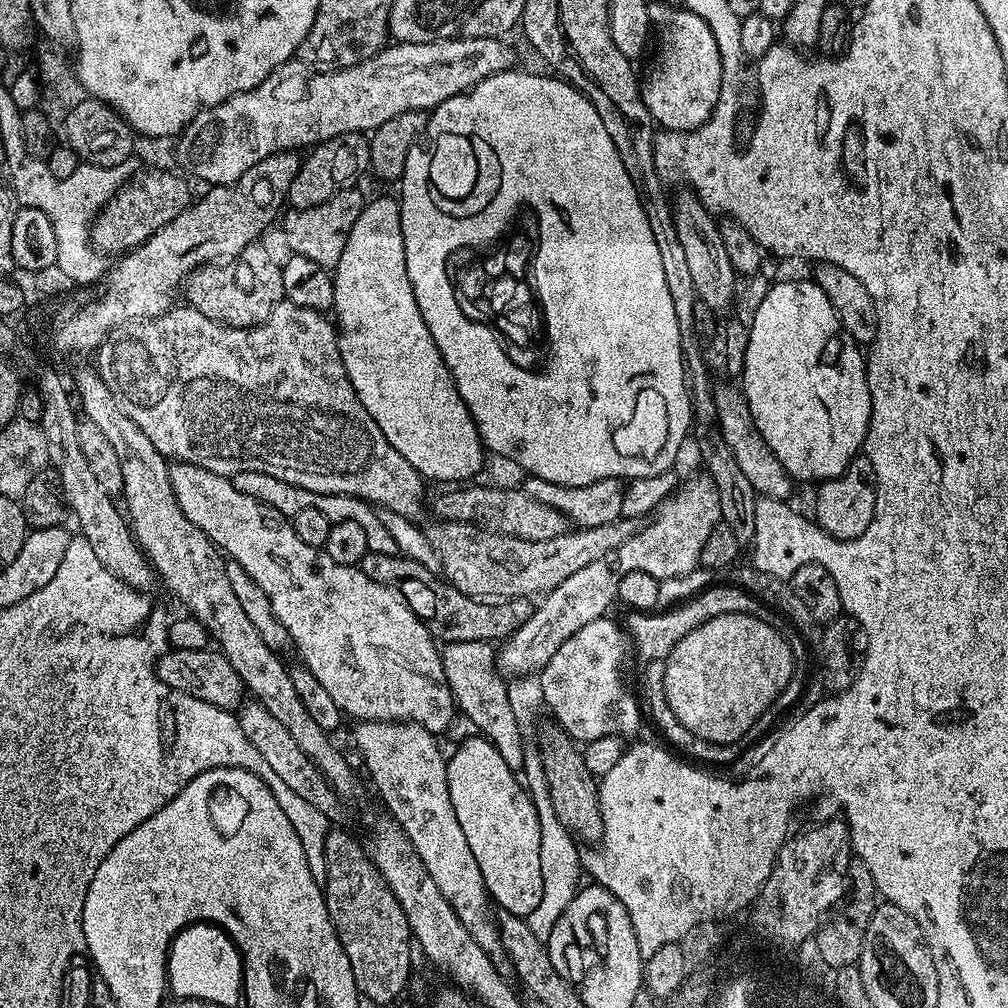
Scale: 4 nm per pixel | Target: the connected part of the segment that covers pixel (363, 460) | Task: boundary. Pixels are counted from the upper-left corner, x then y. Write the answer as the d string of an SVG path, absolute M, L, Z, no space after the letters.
M283 299L278 302L278 306L274 306L274 310L270 310L270 314L261 324L256 324L252 328L231 328L230 326L219 324L210 318L206 318L206 314L198 314L198 310L194 310L193 308L187 306L174 306L169 312L164 312L161 316L151 316L149 320L133 320L127 324L119 324L118 327L116 327L113 332L110 332L108 337L100 343L100 347L95 353L94 359L96 359L96 361L94 361L96 371L99 372L102 382L106 382L110 394L114 394L114 398L118 398L118 406L122 406L126 418L130 418L134 421L134 426L138 426L138 430L142 430L142 434L146 434L146 438L150 438L150 442L154 442L156 449L169 461L202 466L202 470L210 470L214 474L229 478L236 476L240 472L270 474L270 478L278 478L282 482L286 482L290 486L298 486L302 490L310 490L311 492L317 492L318 494L334 494L335 496L356 496L359 500L367 500L369 504L377 506L379 509L387 510L394 514L402 514L407 520L415 521L419 512L422 511L423 508L426 508L426 500L424 504L424 487L426 487L424 477L418 474L418 470L414 470L414 466L410 466L410 462L406 462L406 458L402 458L402 454L398 454L398 450L394 450L394 446L390 446L390 442L386 442L386 434L382 434L382 430L378 430L378 422L374 422L374 418L370 418L370 414L366 414L366 406L362 406L362 402L358 402L358 394L354 390L354 386L346 374L346 366L340 357L338 333L334 327L333 321L323 312L306 310L306 306L294 306L294 302Z

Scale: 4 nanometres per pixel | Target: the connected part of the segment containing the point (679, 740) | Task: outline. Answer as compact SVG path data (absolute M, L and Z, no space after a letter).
M713 582L702 589L697 596L692 596L688 600L681 600L680 603L674 604L670 608L629 611L627 613L628 624L626 623L627 635L634 645L634 656L636 652L637 658L644 663L640 668L641 693L639 692L642 697L643 711L647 714L647 717L648 714L652 717L657 730L665 736L663 739L677 753L683 754L689 761L699 762L704 766L730 763L735 758L736 751L738 751L737 745L711 744L694 734L690 734L690 730L686 730L686 726L682 726L682 722L678 722L674 710L670 710L670 702L666 702L664 697L664 664L661 662L667 661L668 655L672 653L672 647L686 634L690 634L690 630L694 630L702 622L710 622L710 618L718 618L718 614L750 614L768 620L770 610L758 598L754 598L749 592L742 590L736 584Z

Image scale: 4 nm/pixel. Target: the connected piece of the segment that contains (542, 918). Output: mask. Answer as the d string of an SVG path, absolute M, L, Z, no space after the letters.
M528 742L524 745L522 783L528 797L539 804L541 825L544 828L543 844L541 845L542 899L539 900L540 908L530 910L526 919L530 930L534 930L536 937L546 942L554 930L554 922L558 922L558 918L562 918L562 910L566 910L566 906L570 906L570 902L576 897L577 891L581 887L582 866L576 863L576 856L580 852L573 851L572 841L568 839L564 829L556 822L556 816L553 815L552 808L549 807L546 770L543 766L540 746L535 742Z

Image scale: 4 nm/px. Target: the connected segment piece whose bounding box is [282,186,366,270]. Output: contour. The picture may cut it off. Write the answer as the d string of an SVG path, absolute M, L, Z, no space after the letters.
M353 186L342 190L334 194L334 198L322 202L322 206L285 211L282 224L284 220L284 240L289 248L287 251L302 258L310 258L310 262L318 262L318 266L323 268L335 268L338 258L342 258L346 238L350 238L350 230L354 230L354 222L358 222L358 214L362 214L366 203L366 196L358 189L359 187Z

